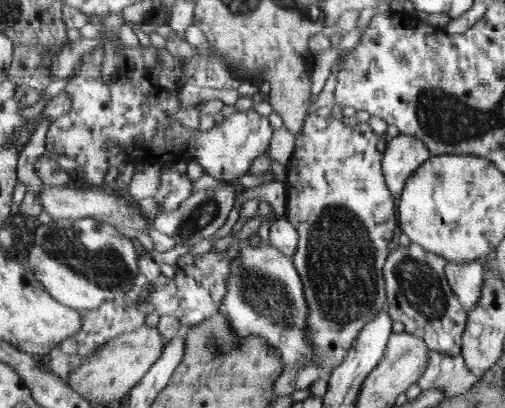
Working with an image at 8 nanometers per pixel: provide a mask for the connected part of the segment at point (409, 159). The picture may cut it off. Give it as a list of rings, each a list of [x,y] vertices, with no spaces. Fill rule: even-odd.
[[[398,134],[388,141],[383,153],[383,172],[400,207],[407,181],[432,157],[427,144],[412,135]]]

